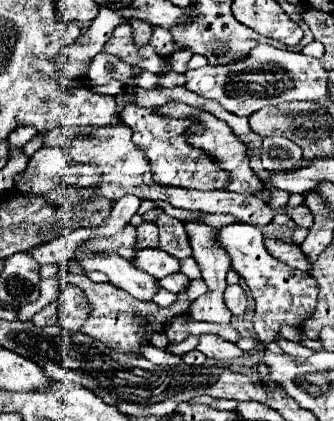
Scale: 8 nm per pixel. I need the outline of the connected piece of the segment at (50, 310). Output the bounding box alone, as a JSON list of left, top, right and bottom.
[31,299,59,327]

